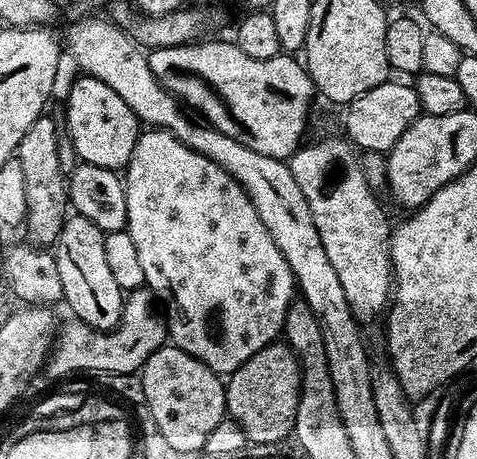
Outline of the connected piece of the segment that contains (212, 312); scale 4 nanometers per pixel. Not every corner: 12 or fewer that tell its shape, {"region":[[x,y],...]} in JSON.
{"region":[[169,129],[123,171],[172,346],[222,377],[295,280],[253,203]]}

